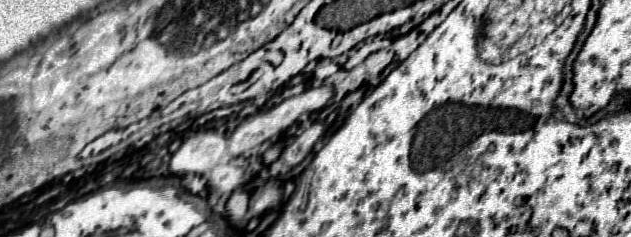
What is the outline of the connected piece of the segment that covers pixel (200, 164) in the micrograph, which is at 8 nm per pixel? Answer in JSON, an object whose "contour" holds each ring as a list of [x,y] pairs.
{"contour":[[[198,130],[172,154],[168,170],[172,176],[206,174],[222,162],[228,148],[228,138],[218,130]]]}

